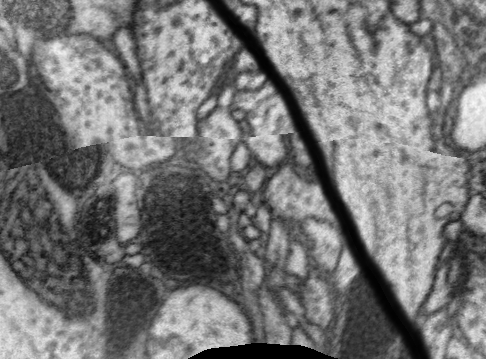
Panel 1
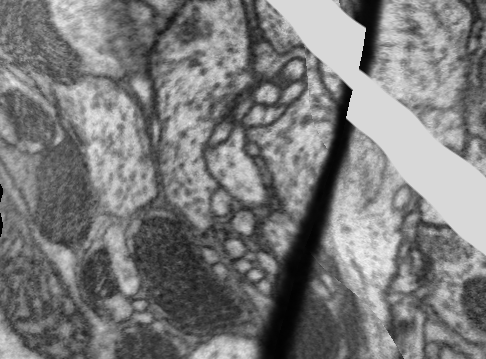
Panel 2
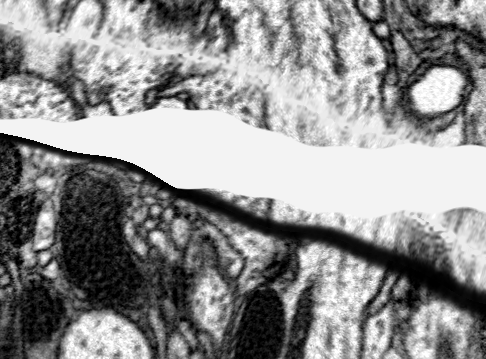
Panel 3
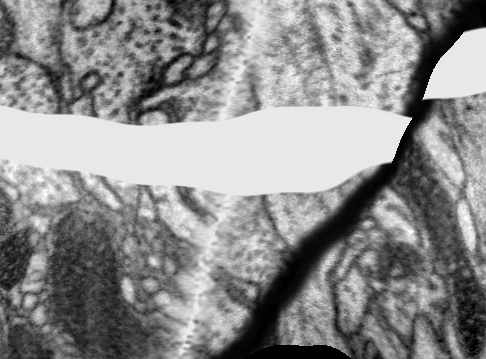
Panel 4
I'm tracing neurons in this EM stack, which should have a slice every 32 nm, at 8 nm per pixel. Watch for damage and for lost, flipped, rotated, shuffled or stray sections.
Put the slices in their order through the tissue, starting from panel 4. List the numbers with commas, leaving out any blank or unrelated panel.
4, 3, 1, 2

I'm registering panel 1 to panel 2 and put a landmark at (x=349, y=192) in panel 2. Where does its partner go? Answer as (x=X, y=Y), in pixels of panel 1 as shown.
(x=391, y=209)

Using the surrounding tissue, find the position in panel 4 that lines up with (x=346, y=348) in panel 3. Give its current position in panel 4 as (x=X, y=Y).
(x=320, y=310)

